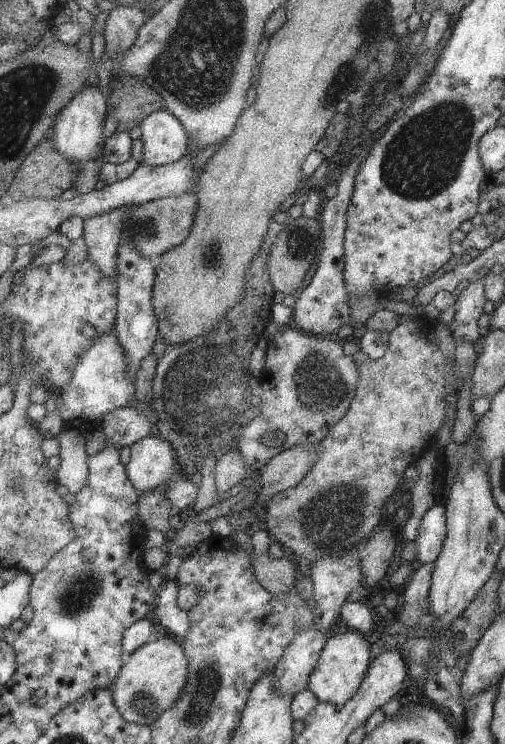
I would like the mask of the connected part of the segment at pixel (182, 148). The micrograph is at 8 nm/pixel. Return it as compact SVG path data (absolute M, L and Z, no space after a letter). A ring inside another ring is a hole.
M167 110L150 113L139 127L143 142L143 164L164 166L176 162L191 151L189 134Z

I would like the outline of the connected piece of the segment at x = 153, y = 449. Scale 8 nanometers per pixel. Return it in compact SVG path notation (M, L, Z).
M156 433L131 446L131 460L125 469L132 486L142 490L156 489L180 474L175 450Z

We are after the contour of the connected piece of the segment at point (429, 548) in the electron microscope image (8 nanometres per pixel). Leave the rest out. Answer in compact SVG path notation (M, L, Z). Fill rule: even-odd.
M434 505L423 516L418 528L416 544L416 559L424 565L434 563L442 552L443 542L447 535L446 511L444 505Z

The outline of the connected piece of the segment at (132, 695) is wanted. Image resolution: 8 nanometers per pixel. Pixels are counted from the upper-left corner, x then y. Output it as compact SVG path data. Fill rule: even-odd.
M166 635L158 640L153 639L142 648L136 649L131 655L126 657L125 663L120 669L119 675L112 684L112 696L124 720L129 723L148 725L151 727L163 712L174 706L175 700L181 695L186 684L189 664L184 649L174 641L173 636Z

